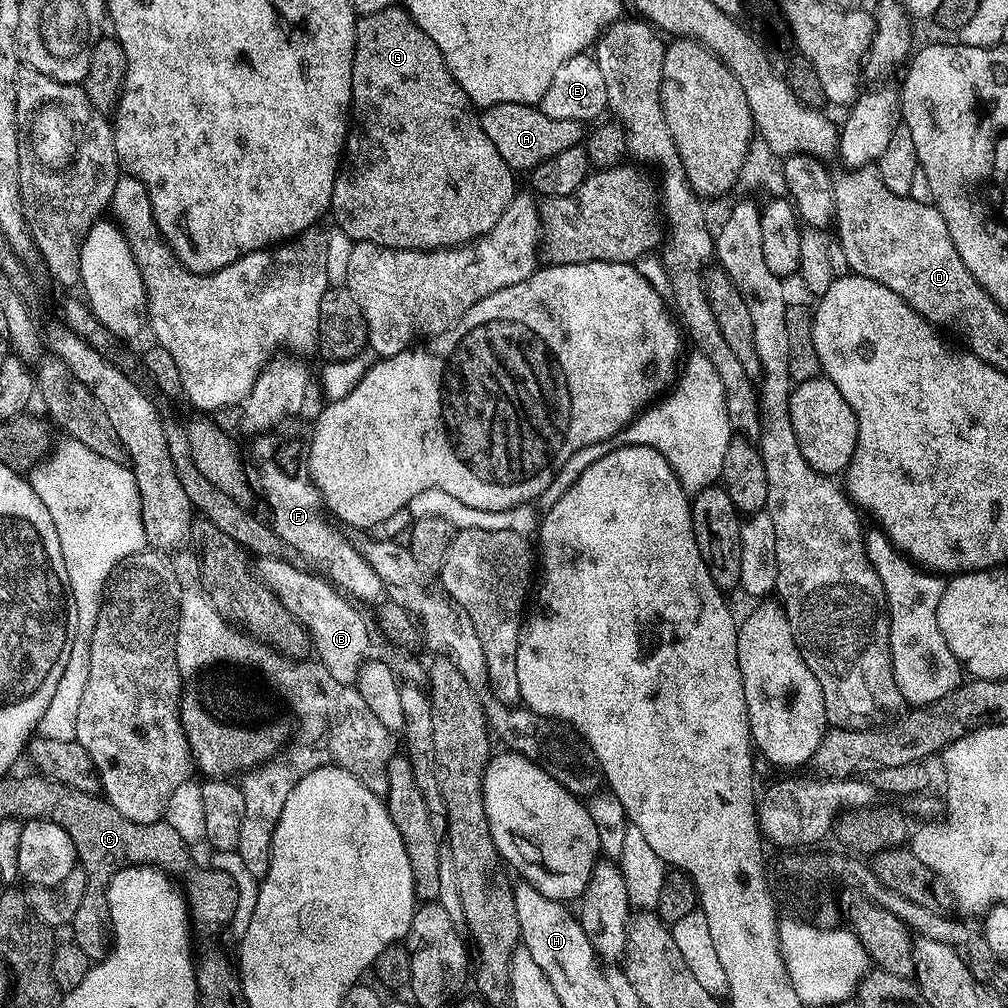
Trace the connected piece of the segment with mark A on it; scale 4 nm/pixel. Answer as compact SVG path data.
M495 104L479 113L480 128L494 144L494 150L502 156L513 170L531 170L542 162L562 154L562 150L575 148L585 139L586 128L578 120L559 120L550 118L531 104Z

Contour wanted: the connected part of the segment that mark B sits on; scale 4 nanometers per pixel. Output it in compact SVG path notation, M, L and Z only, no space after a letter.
M273 560L271 565L275 588L279 589L292 611L312 624L320 652L324 659L329 660L331 674L338 682L355 685L366 663L364 655L368 652L368 628L363 618L356 613L357 605L347 595L337 591L323 575L311 576L303 567L295 568L282 560Z

